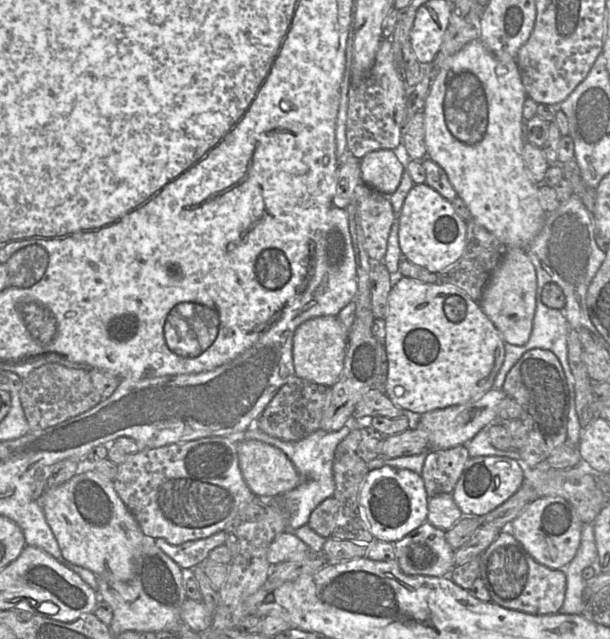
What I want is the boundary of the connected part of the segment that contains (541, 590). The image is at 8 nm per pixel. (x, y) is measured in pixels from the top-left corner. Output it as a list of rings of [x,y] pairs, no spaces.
[[[503,530],[478,556],[479,578],[484,582],[491,602],[532,615],[559,613],[566,593],[566,575],[563,569],[548,568],[534,560],[508,531]]]

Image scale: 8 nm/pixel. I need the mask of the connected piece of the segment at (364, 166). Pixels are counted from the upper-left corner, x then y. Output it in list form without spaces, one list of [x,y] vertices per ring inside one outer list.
[[[390,149],[369,152],[360,159],[362,181],[384,195],[391,195],[396,191],[401,182],[401,178],[405,171],[405,161],[408,159],[407,157],[406,160],[403,160],[398,151]]]

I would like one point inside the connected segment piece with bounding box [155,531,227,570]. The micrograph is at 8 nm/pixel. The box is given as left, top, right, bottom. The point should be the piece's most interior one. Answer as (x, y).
(190, 554)

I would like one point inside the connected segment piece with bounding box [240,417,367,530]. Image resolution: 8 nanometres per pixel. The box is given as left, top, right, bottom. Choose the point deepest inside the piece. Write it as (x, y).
(312, 457)

